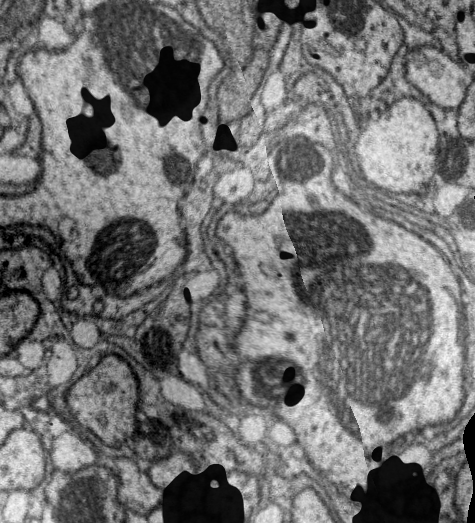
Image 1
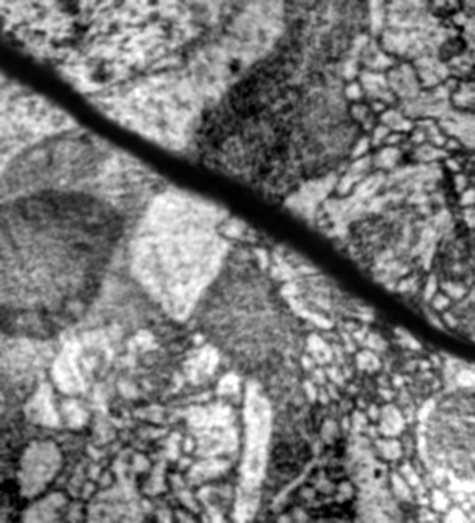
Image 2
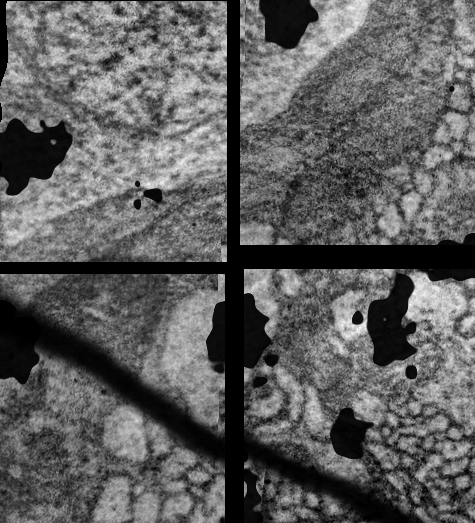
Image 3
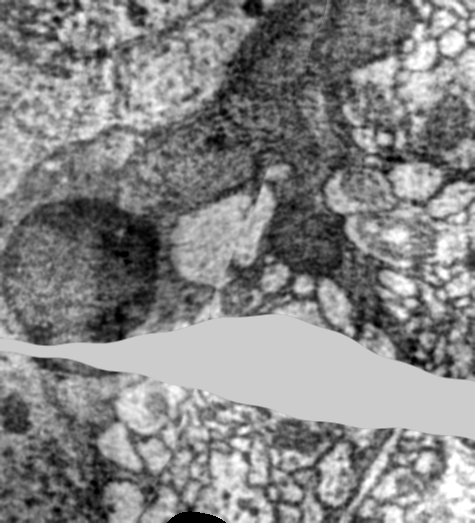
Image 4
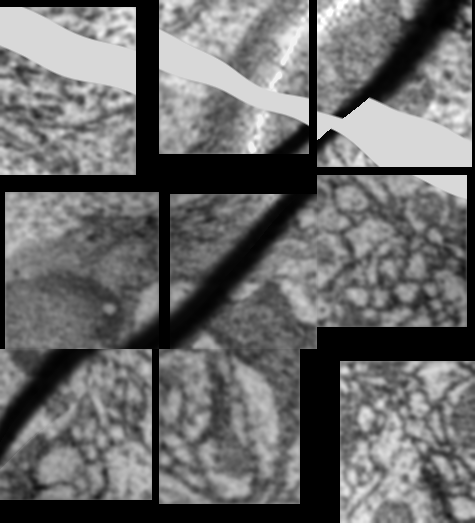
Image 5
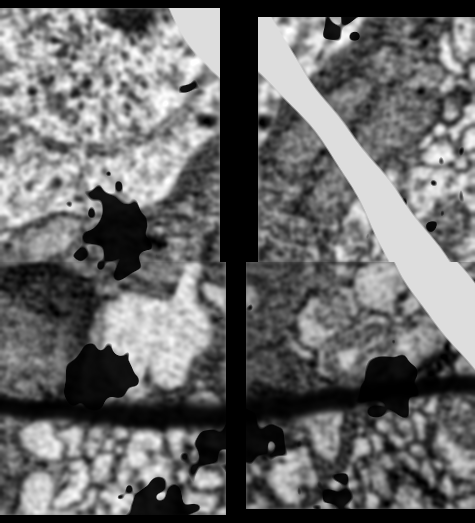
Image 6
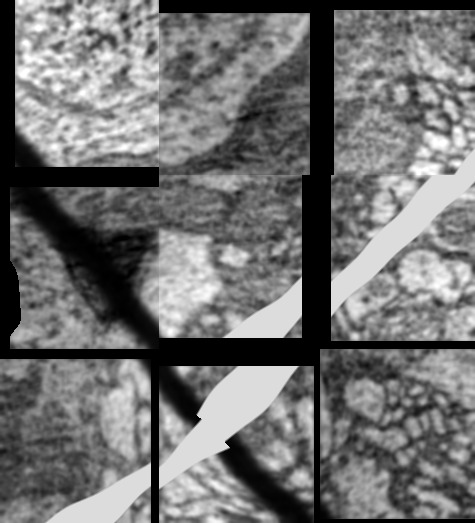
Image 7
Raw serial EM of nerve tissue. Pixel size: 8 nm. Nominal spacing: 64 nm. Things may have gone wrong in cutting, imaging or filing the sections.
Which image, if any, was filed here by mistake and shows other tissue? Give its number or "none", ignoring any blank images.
1

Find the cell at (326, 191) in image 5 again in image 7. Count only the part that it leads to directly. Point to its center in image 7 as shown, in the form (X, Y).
(376, 292)

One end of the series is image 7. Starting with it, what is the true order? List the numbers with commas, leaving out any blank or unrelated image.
7, 3, 6, 4, 2, 5

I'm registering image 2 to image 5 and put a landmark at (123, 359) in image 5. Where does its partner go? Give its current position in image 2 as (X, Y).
(121, 424)

